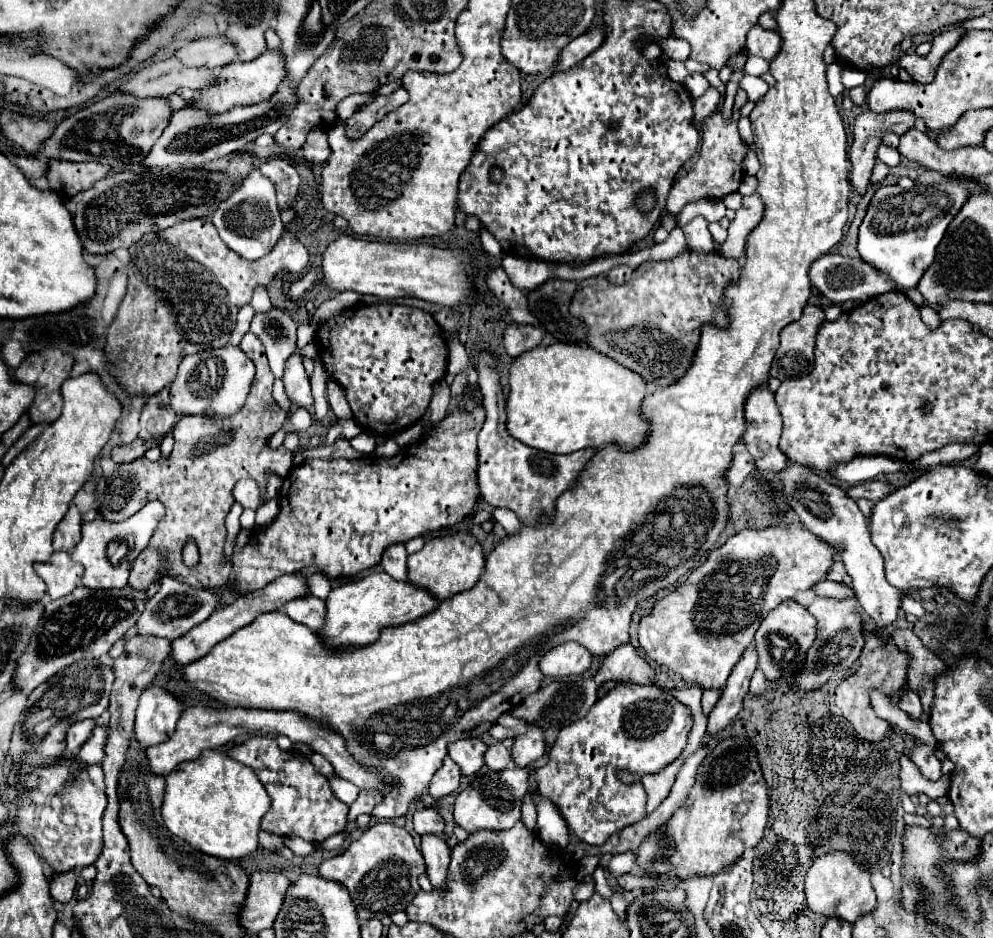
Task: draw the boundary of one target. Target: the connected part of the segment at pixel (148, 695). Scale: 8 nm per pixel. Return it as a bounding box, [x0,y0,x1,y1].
[136,687,184,749]

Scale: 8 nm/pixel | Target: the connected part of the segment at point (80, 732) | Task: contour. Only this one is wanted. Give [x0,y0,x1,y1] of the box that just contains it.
[66,719,96,757]

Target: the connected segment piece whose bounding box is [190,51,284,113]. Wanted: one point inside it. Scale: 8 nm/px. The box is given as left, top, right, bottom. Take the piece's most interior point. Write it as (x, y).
(239, 83)

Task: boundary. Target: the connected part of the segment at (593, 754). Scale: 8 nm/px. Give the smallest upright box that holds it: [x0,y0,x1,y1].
[534,683,692,845]

